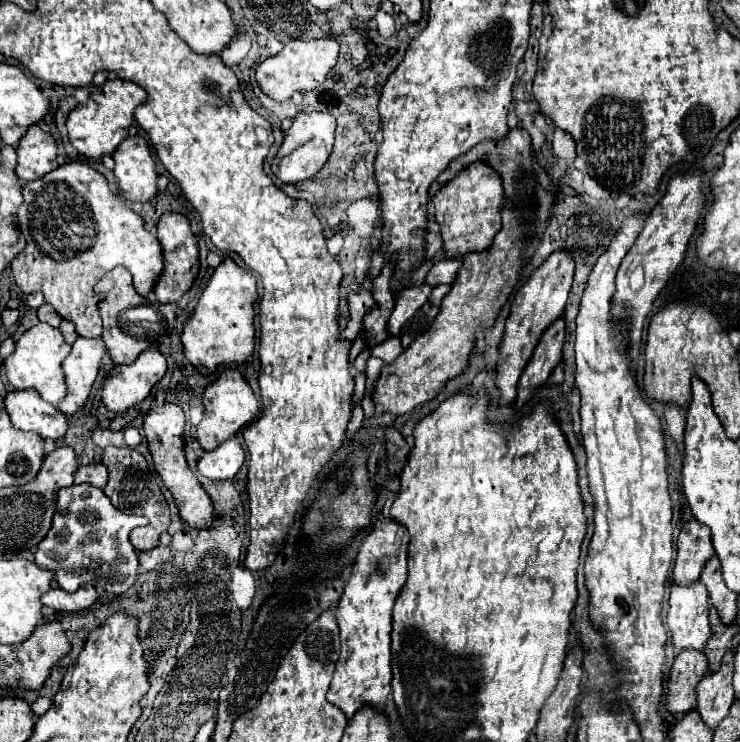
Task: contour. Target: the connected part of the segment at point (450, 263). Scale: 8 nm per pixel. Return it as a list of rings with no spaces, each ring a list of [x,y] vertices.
[[[444,259],[440,263],[434,263],[434,267],[430,269],[426,281],[432,287],[442,285],[442,283],[444,285],[452,285],[454,279],[456,279],[456,275],[458,275],[458,267],[462,267],[462,263],[458,259]]]

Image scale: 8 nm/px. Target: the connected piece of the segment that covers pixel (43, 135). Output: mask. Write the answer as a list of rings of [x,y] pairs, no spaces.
[[[40,125],[28,129],[18,145],[18,167],[16,175],[22,181],[36,181],[42,175],[58,167],[56,161],[56,141],[50,133],[42,131]]]

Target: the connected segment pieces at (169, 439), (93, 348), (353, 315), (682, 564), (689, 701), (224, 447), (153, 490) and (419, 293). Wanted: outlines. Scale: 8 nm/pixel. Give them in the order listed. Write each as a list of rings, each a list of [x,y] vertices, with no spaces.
[[[174,403],[164,405],[152,405],[148,415],[144,417],[144,435],[148,439],[148,447],[154,459],[154,467],[158,475],[162,477],[164,485],[170,489],[178,513],[184,523],[188,523],[194,529],[206,529],[212,523],[212,501],[210,495],[204,491],[204,487],[198,483],[196,475],[190,471],[186,457],[184,457],[184,411]]]
[[[86,337],[76,339],[72,353],[62,363],[68,393],[66,399],[58,403],[58,409],[66,417],[72,417],[88,399],[104,355],[106,355],[106,345],[102,339],[86,339]]]
[[[368,277],[362,287],[360,293],[350,293],[348,297],[350,303],[350,325],[342,331],[342,337],[354,341],[354,337],[360,333],[362,329],[362,317],[368,313],[370,307],[376,305],[374,297],[372,297],[372,277]]]
[[[692,519],[682,527],[676,545],[678,545],[678,557],[672,569],[674,583],[690,585],[700,579],[702,567],[714,555],[714,547],[710,543],[710,531],[708,527]]]
[[[682,651],[670,671],[668,677],[668,693],[666,693],[666,709],[674,717],[680,717],[696,707],[696,685],[706,675],[708,661],[700,651]]]
[[[228,439],[220,447],[200,455],[198,471],[212,481],[232,481],[238,475],[244,459],[246,455],[242,445],[236,439]]]
[[[128,449],[128,455],[126,455],[126,461],[128,465],[124,463],[118,463],[116,455],[112,459],[112,463],[108,463],[108,469],[110,469],[110,479],[108,479],[108,485],[102,489],[110,501],[124,501],[126,505],[126,511],[132,513],[132,515],[142,515],[142,517],[148,517],[150,523],[142,529],[134,529],[130,533],[130,543],[138,549],[138,551],[150,551],[158,545],[158,539],[160,535],[168,529],[170,525],[170,511],[168,511],[168,505],[166,505],[166,499],[162,495],[162,489],[160,489],[160,479],[156,477],[156,471],[150,469],[148,461],[144,459],[144,455],[140,451],[132,451]]]
[[[426,282],[420,286],[412,286],[402,290],[395,299],[394,309],[389,317],[387,331],[390,336],[399,336],[404,323],[412,318],[416,311],[428,301],[432,287]]]

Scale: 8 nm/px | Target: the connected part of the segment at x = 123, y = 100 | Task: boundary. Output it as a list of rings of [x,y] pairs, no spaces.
[[[124,79],[106,81],[96,91],[92,91],[90,99],[84,105],[78,105],[66,121],[70,143],[78,149],[80,155],[88,159],[100,159],[104,155],[112,155],[122,139],[128,137],[128,131],[134,123],[134,109],[146,101],[146,91]]]

